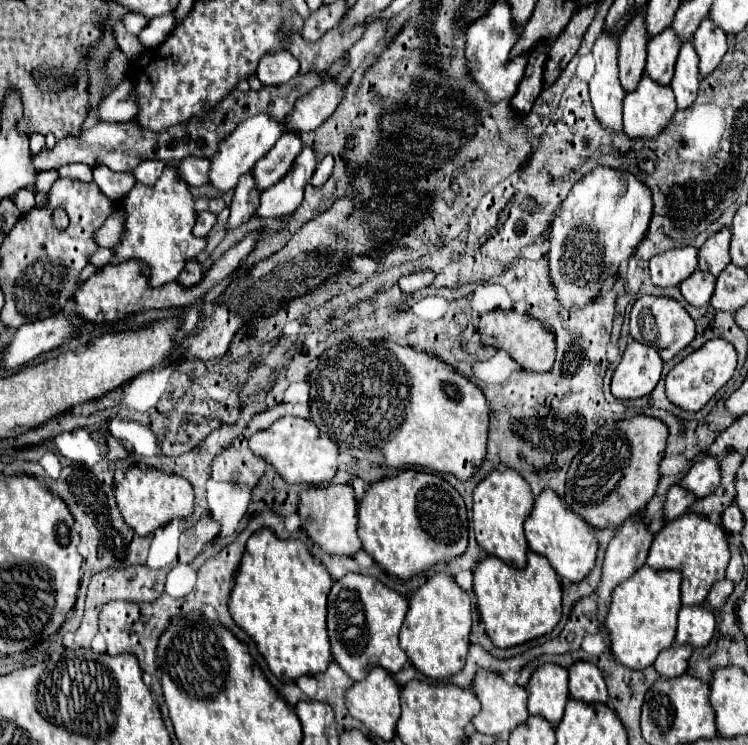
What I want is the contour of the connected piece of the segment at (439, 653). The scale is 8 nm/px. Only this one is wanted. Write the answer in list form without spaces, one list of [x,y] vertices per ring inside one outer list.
[[[436,574],[410,598],[408,614],[400,630],[400,646],[422,674],[430,678],[448,678],[464,666],[470,644],[470,626],[470,596],[454,582],[452,576]]]

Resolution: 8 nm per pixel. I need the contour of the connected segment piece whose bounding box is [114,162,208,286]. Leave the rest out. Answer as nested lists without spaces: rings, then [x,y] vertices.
[[[166,162],[166,170],[154,186],[136,184],[132,192],[122,202],[126,210],[126,232],[116,248],[114,262],[124,262],[128,258],[138,258],[150,264],[150,284],[164,286],[168,282],[176,282],[184,264],[204,252],[208,240],[192,236],[197,214],[194,210],[194,198],[190,194],[188,184],[180,180],[174,172],[176,164]]]

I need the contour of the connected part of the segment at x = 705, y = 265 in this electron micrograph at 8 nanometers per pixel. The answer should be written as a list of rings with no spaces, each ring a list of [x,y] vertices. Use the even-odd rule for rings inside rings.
[[[722,228],[714,236],[710,236],[698,252],[698,270],[718,276],[724,270],[724,266],[730,262],[730,256],[728,256],[730,238],[732,238],[730,228]]]

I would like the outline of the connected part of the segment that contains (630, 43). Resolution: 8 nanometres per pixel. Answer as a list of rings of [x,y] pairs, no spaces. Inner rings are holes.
[[[636,12],[636,20],[624,28],[622,36],[618,38],[618,48],[620,48],[620,82],[626,92],[634,90],[644,66],[646,66],[646,44],[648,44],[648,34],[644,32],[644,12]]]

